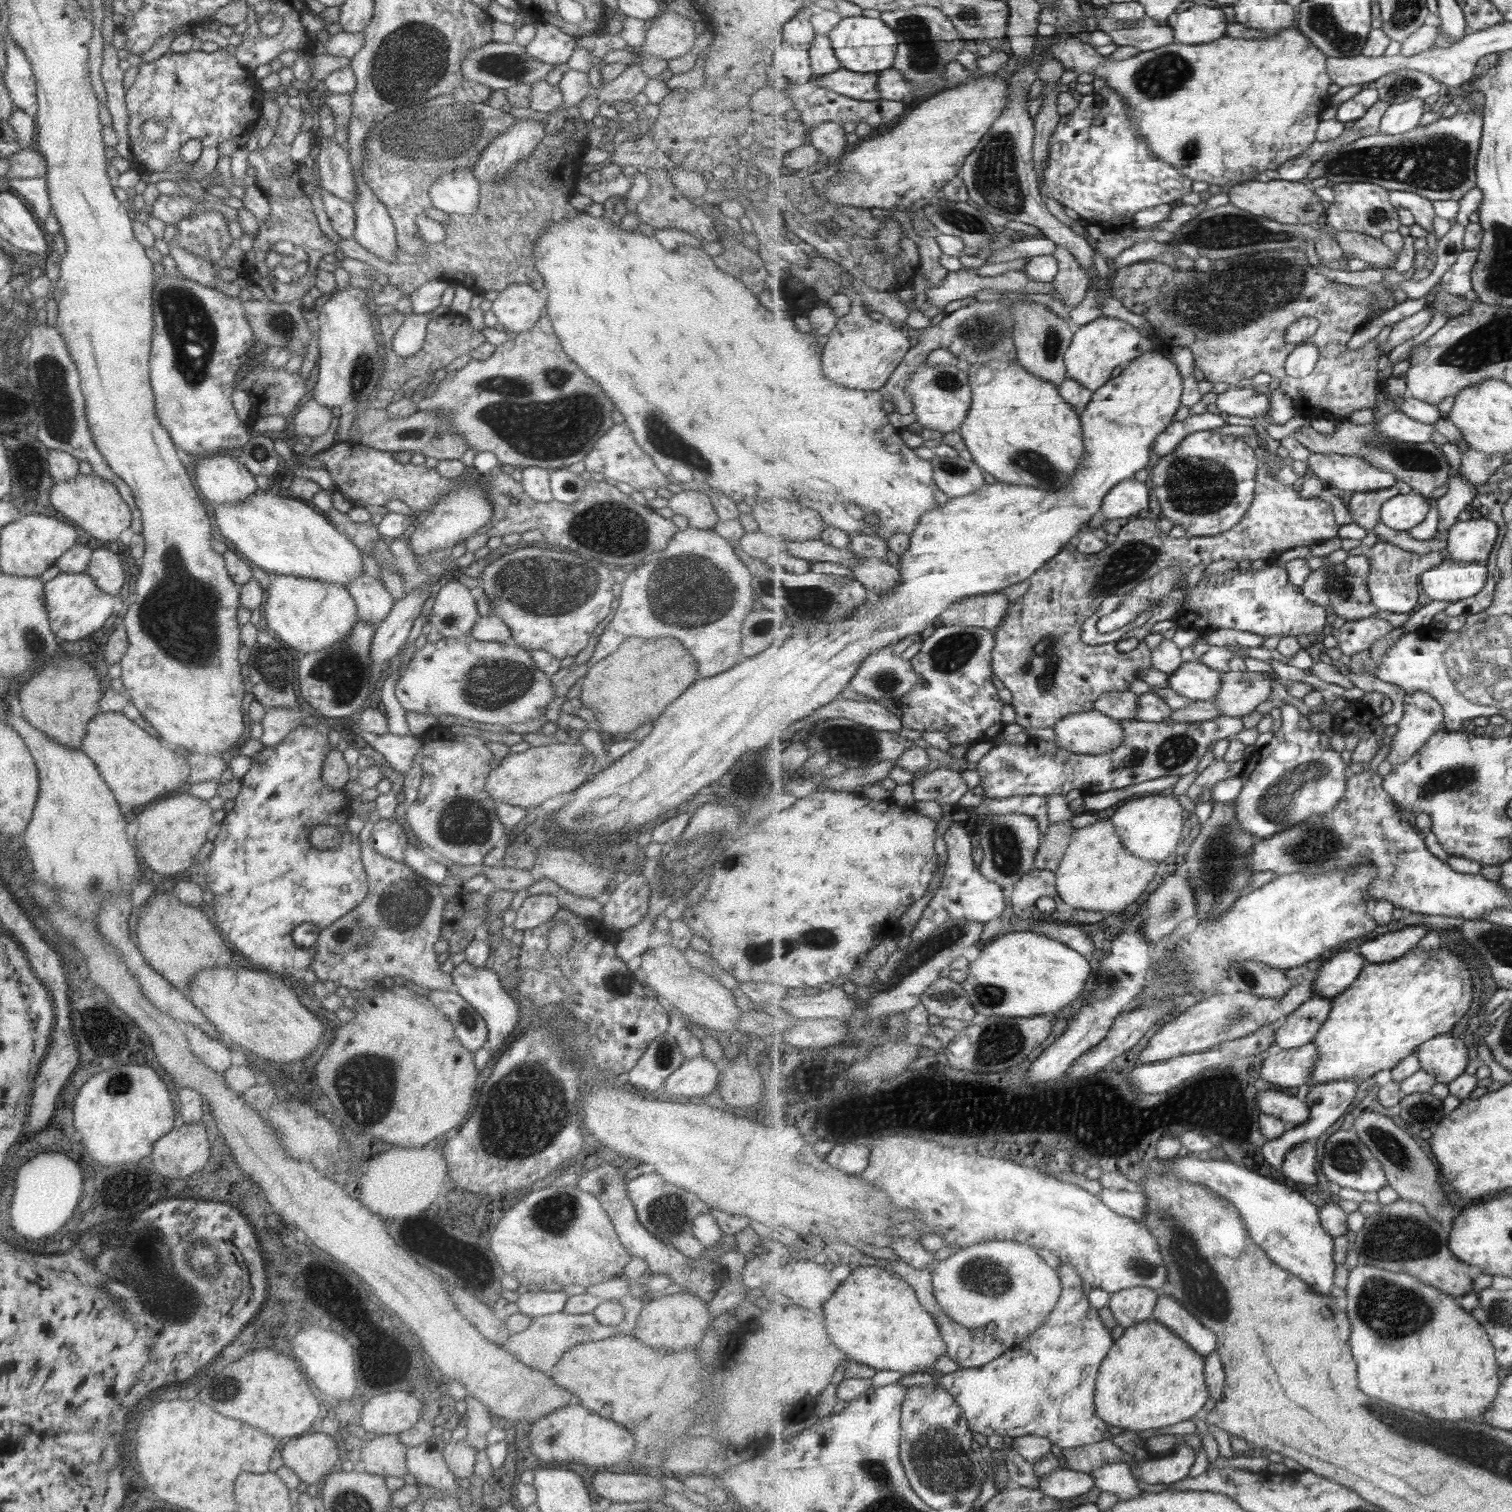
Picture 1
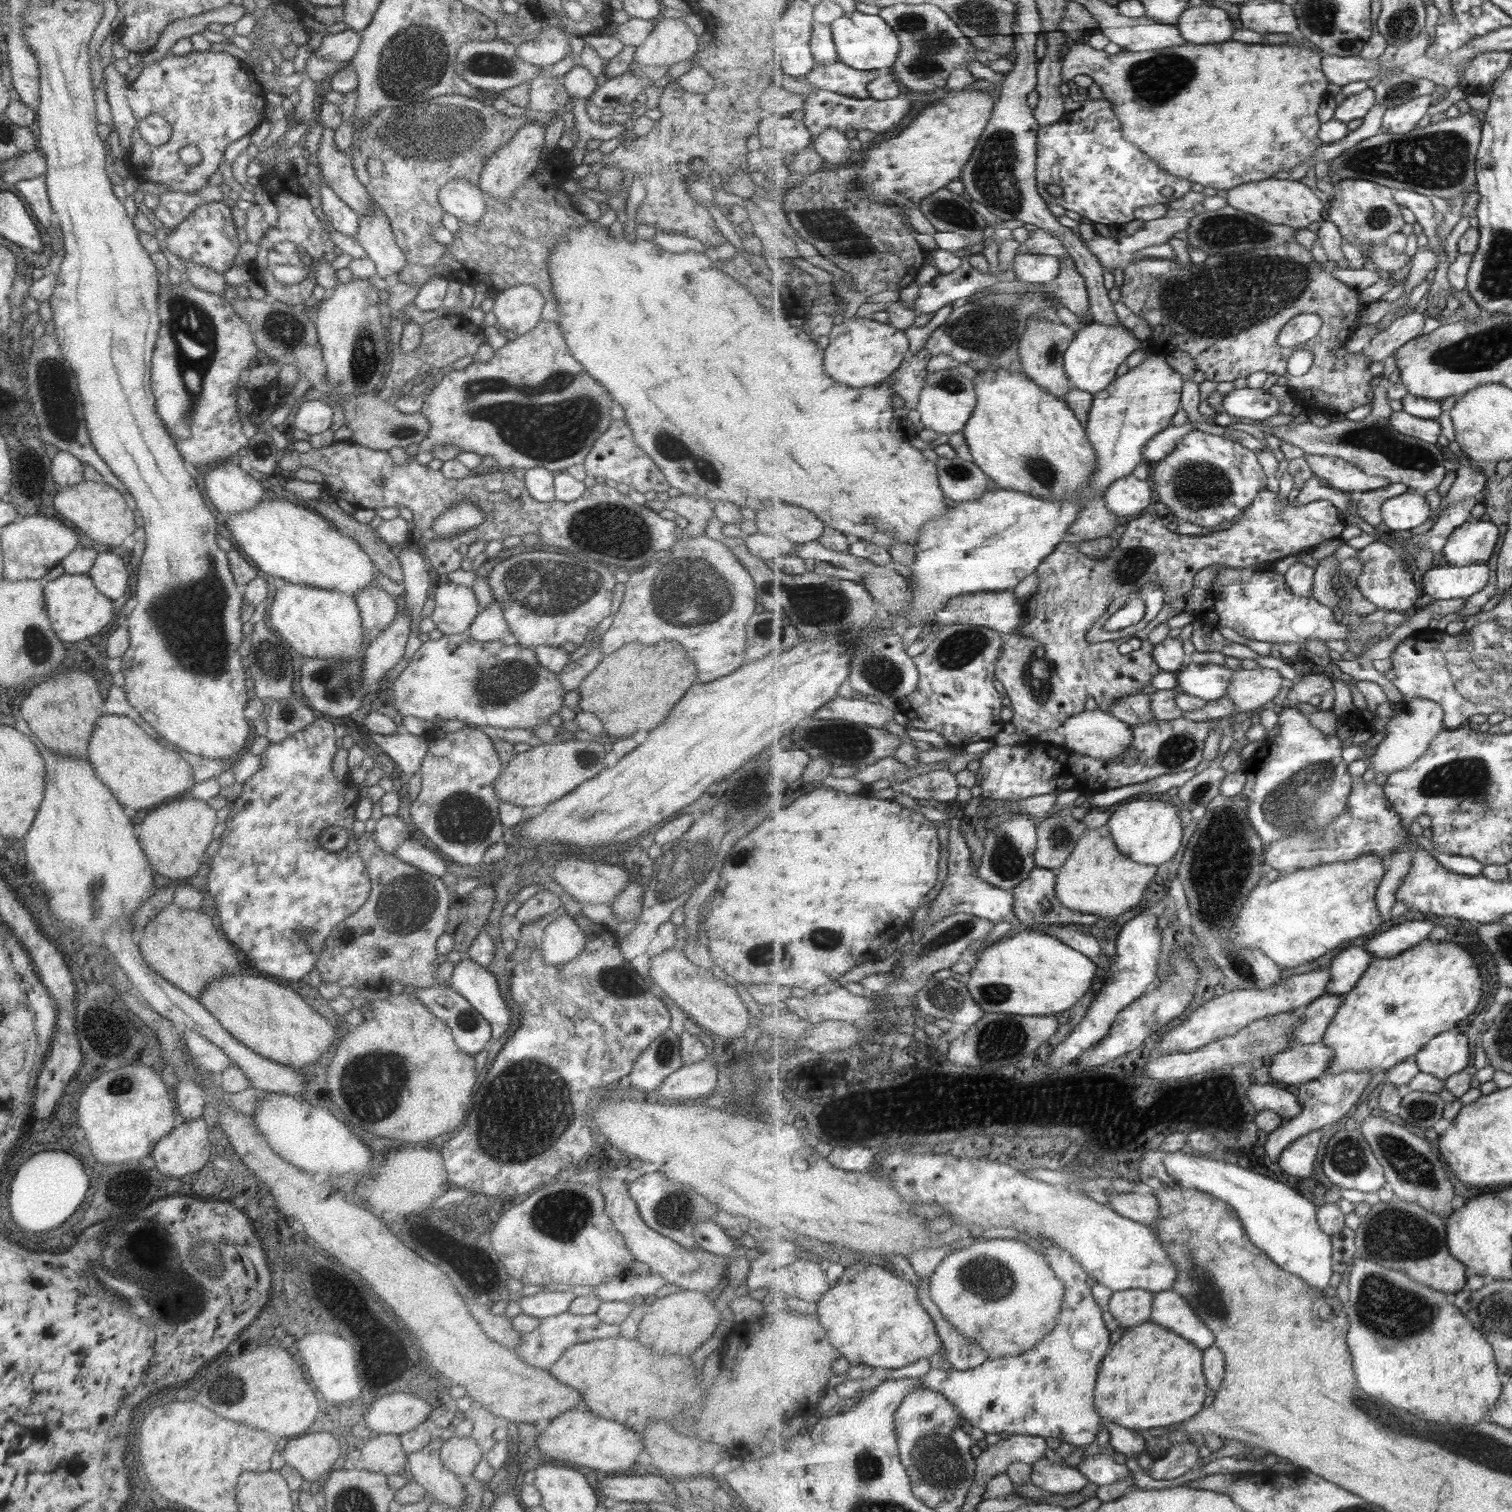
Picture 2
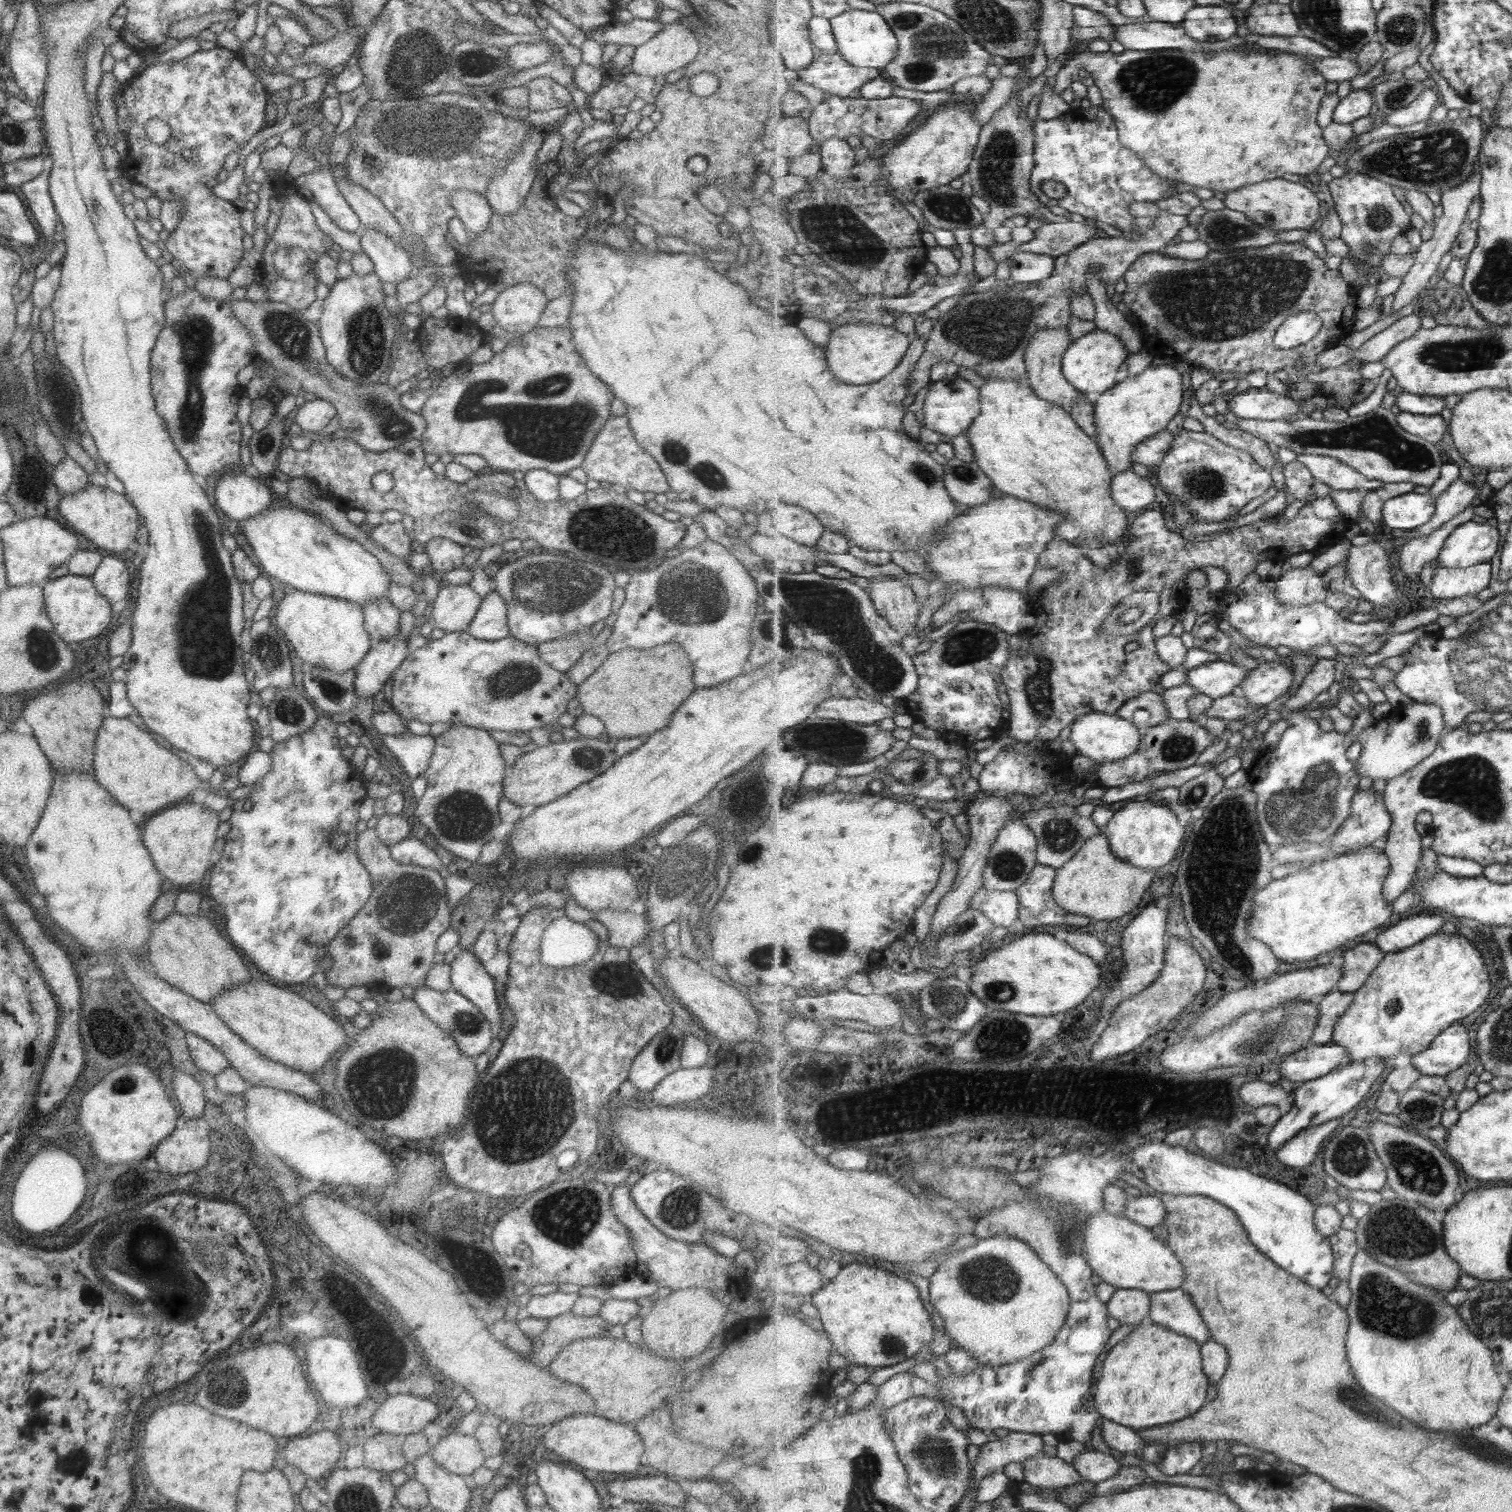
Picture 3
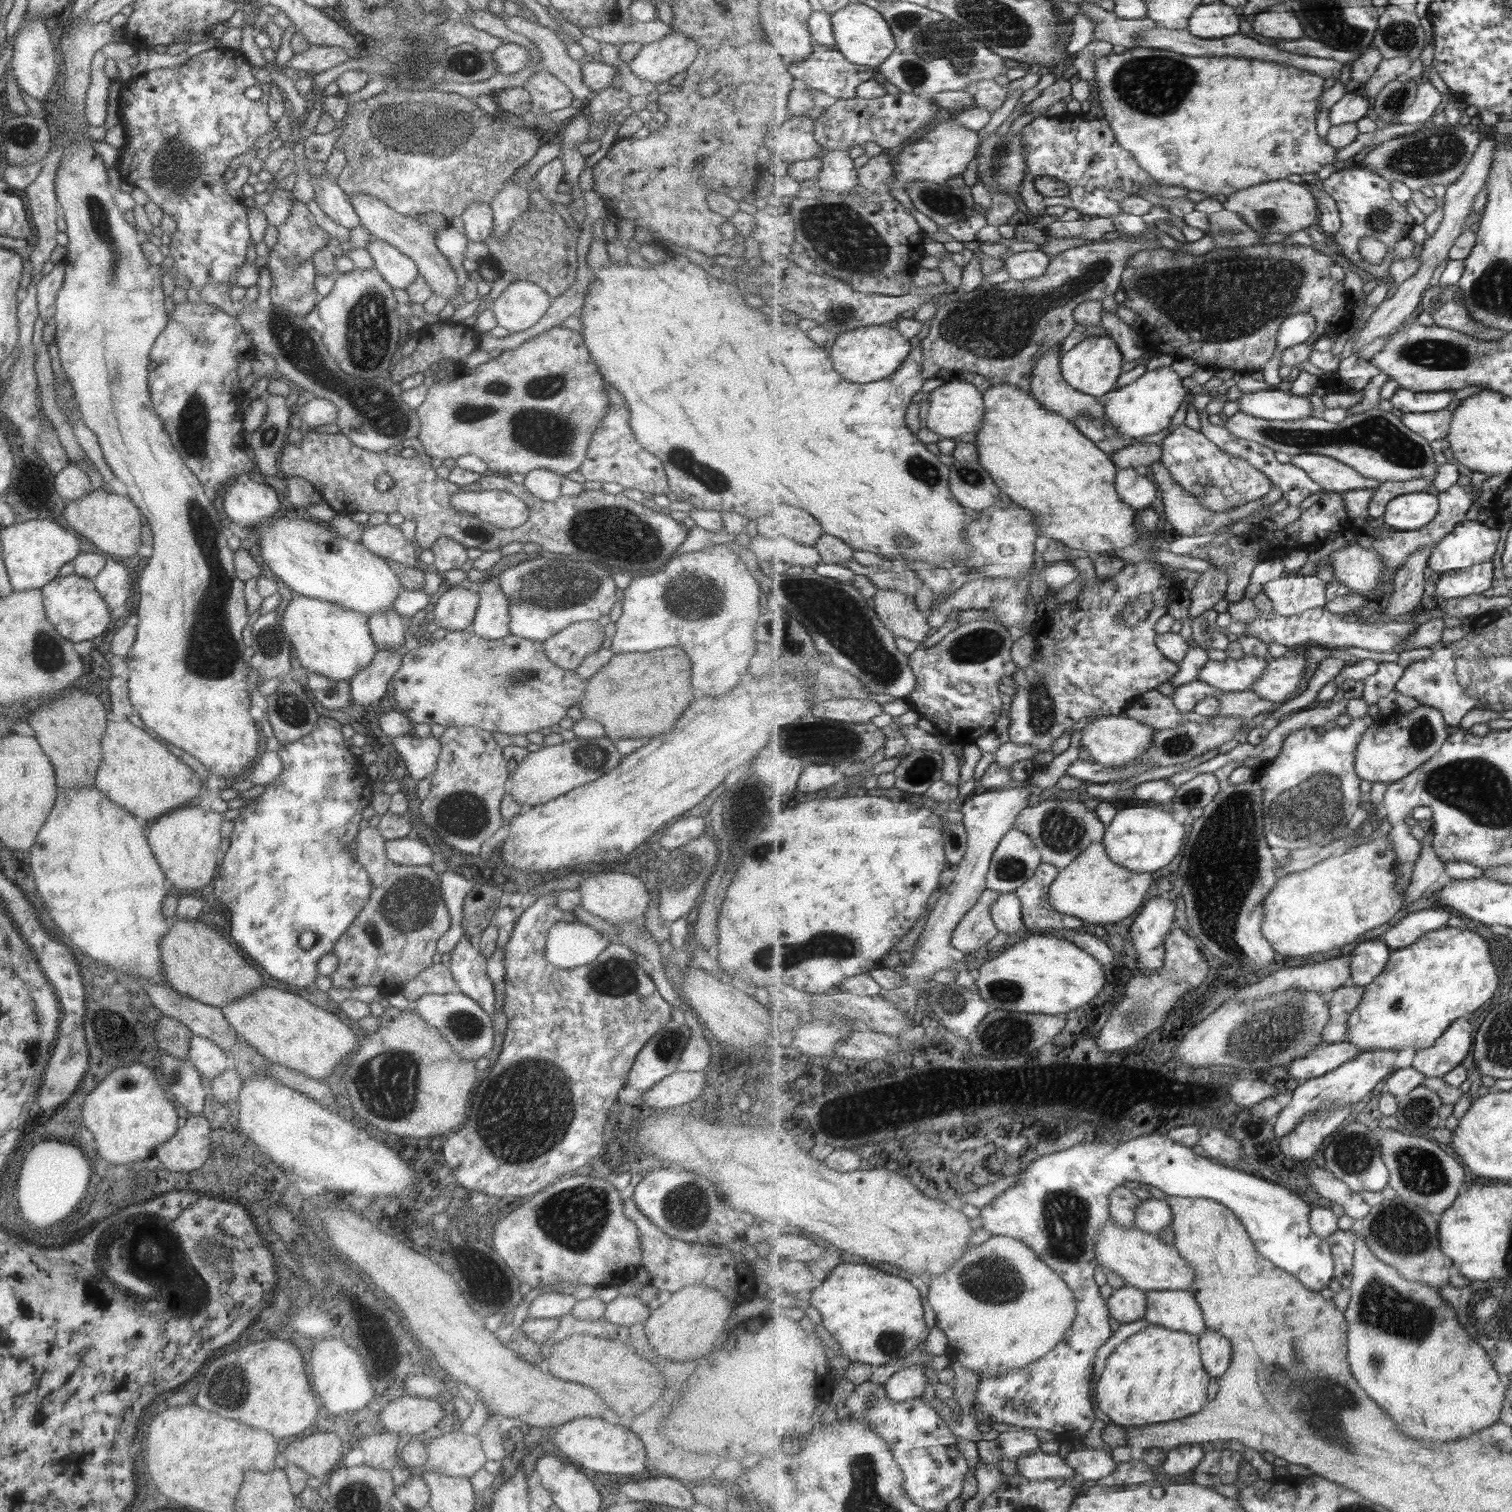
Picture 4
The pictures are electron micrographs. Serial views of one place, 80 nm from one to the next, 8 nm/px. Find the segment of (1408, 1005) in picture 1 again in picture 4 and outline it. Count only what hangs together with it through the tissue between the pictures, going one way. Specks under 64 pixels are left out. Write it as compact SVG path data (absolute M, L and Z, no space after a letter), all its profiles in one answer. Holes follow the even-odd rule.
M1441 928L1421 936L1407 948L1391 952L1389 963L1381 976L1368 984L1361 1004L1350 1014L1347 1026L1347 1042L1355 1044L1360 1052L1386 1050L1399 1051L1415 1048L1431 1048L1444 1036L1451 1024L1469 1012L1479 1010L1487 1004L1499 988L1497 966L1493 964L1493 954L1487 938L1469 928Z

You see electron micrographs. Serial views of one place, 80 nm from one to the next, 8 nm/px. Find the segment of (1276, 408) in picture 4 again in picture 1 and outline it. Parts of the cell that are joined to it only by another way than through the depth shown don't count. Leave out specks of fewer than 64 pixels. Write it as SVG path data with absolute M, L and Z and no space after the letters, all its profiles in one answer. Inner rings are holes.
M1230 386L1223 393L1219 393L1216 406L1220 413L1243 418L1267 416L1271 411L1269 394L1259 394L1253 386Z

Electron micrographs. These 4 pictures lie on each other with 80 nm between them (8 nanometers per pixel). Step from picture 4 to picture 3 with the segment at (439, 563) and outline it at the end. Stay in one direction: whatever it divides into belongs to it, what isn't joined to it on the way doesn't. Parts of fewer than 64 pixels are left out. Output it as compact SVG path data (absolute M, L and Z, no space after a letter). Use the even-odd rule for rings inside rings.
M433 538L425 544L425 555L429 558L428 570L444 573L461 567L463 548L446 538Z

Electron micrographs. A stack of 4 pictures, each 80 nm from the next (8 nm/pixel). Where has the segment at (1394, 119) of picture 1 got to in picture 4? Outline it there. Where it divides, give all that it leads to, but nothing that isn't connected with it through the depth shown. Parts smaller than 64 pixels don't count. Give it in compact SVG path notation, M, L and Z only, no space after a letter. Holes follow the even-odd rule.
M1430 81L1419 83L1418 95L1411 108L1404 110L1398 116L1398 122L1403 124L1423 124L1431 120L1445 104L1443 92L1439 92Z

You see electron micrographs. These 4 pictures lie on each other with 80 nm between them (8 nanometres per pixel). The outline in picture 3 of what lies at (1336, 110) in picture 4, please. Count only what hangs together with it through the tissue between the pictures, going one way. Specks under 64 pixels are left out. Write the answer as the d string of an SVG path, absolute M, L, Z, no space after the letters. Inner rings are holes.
M1370 87L1351 90L1334 108L1333 120L1341 124L1353 124L1355 120L1369 116L1375 103Z

